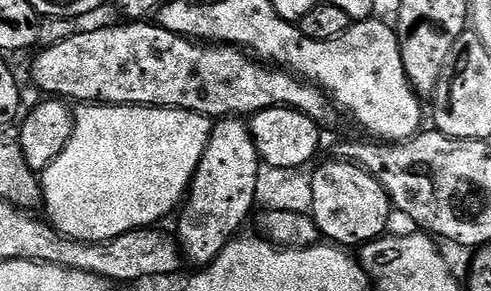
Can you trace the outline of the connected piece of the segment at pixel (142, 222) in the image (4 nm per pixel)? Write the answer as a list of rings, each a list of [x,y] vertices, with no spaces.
[[[80,105],[75,108],[74,122],[72,124],[72,136],[70,141],[66,145],[66,149],[62,149],[62,153],[58,153],[58,157],[52,162],[44,172],[42,172],[42,179],[44,179],[44,207],[48,210],[46,214],[47,222],[51,223],[53,227],[62,235],[69,235],[72,239],[85,239],[88,243],[102,243],[105,239],[112,239],[115,235],[121,235],[122,233],[132,232],[136,230],[145,230],[155,226],[160,219],[166,215],[173,213],[179,208],[179,205],[183,202],[185,195],[189,187],[193,176],[196,174],[197,166],[200,164],[202,153],[205,152],[206,145],[208,144],[208,138],[212,132],[214,123],[213,120],[208,119],[204,115],[199,115],[193,111],[183,111],[182,109],[174,109],[173,107],[137,107],[135,105]]]

